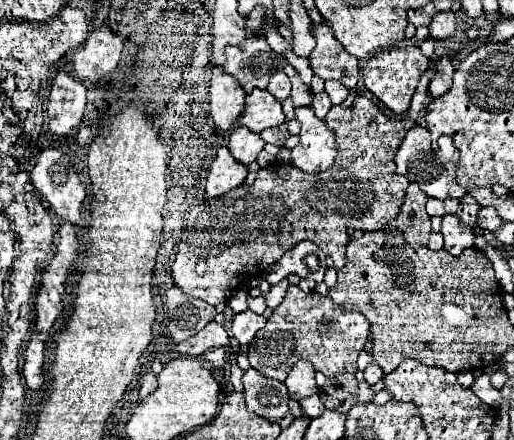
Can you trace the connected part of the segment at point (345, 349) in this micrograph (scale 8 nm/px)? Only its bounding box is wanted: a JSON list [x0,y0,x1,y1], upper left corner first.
[248,284,370,380]

